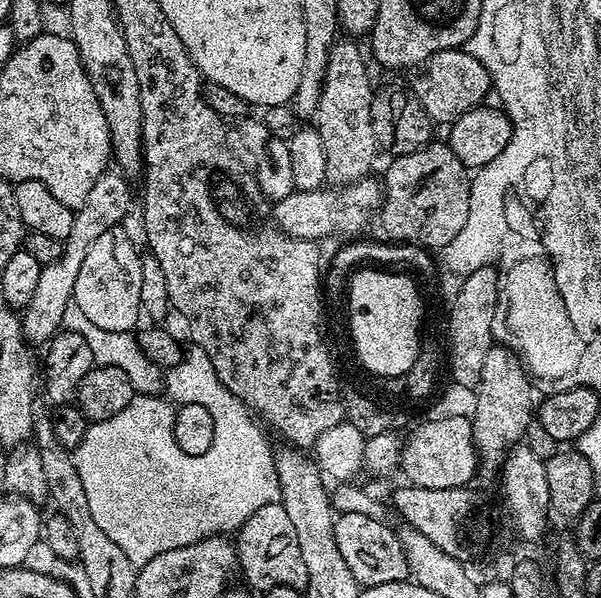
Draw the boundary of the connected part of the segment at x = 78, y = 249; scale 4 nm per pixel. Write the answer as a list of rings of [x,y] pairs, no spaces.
[[[105,171],[90,187],[86,199],[74,212],[74,227],[70,227],[70,235],[65,239],[62,255],[54,262],[41,268],[38,275],[38,287],[34,287],[34,295],[30,295],[30,303],[22,310],[22,324],[25,338],[29,342],[47,343],[55,333],[61,332],[64,324],[66,307],[72,304],[74,282],[78,279],[78,270],[82,268],[82,259],[86,259],[86,251],[90,251],[90,243],[98,239],[98,235],[117,228],[120,221],[128,213],[132,205],[132,189],[129,178],[119,171]]]

